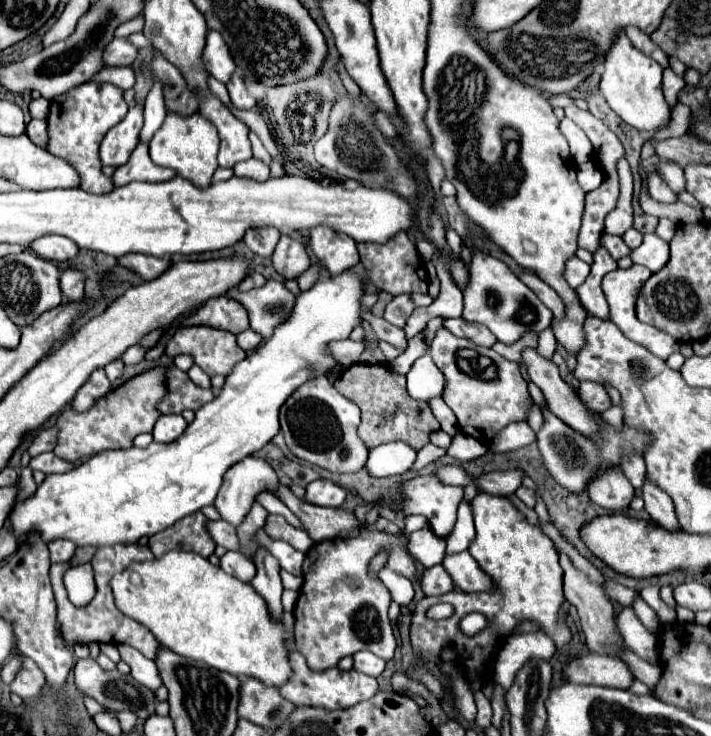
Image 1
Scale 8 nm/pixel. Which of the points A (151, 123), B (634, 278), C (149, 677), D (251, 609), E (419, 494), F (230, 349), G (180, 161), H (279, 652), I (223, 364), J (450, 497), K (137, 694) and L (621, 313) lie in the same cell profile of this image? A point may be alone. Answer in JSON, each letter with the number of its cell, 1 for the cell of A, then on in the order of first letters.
{"A":1,"B":2,"C":3,"D":4,"E":5,"F":6,"G":7,"H":4,"I":6,"J":5,"K":8,"L":2}

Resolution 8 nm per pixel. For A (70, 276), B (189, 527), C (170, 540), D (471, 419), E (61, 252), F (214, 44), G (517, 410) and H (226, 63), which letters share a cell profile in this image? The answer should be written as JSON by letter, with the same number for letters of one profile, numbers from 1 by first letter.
{"A":1,"B":2,"C":2,"D":3,"E":4,"F":5,"G":3,"H":5}

